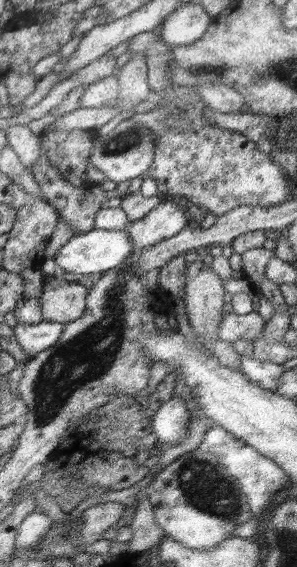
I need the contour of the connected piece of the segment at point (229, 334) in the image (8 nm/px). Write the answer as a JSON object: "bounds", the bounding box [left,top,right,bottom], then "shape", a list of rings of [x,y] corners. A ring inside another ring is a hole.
{"bounds":[218,311,266,342],"shape":[[[257,311],[240,315],[237,313],[224,313],[220,322],[218,338],[227,342],[239,340],[253,340],[265,332],[266,321]]]}

